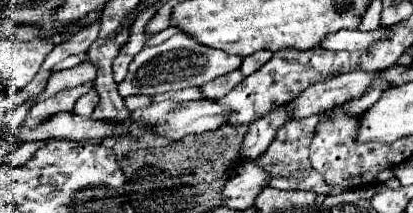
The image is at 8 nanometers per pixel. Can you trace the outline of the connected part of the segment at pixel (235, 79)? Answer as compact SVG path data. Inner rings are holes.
M233 70L231 74L223 76L223 78L217 78L215 82L207 82L207 86L201 86L201 92L205 98L213 98L213 100L219 100L223 98L227 92L231 92L231 88L235 88L245 76L239 72L239 70Z

